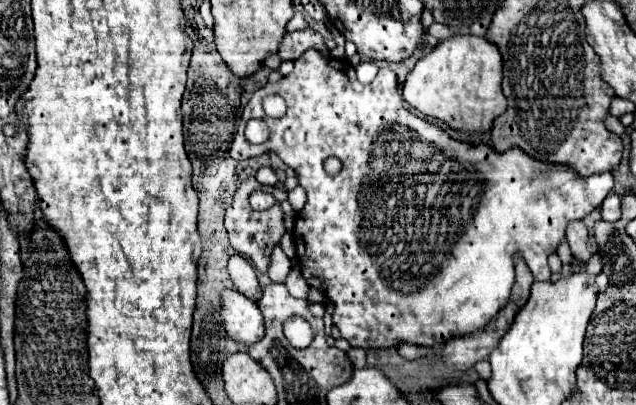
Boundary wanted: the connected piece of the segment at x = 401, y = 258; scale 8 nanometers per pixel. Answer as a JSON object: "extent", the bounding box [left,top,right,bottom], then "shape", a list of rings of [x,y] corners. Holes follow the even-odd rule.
{"extent":[231,50,613,350],"shape":[[[307,50],[299,60],[295,60],[295,70],[289,76],[283,76],[279,82],[267,84],[261,90],[257,90],[251,96],[249,104],[245,106],[241,126],[239,126],[239,130],[237,130],[237,134],[231,142],[231,158],[233,160],[245,160],[245,158],[261,156],[269,150],[275,152],[289,168],[293,168],[297,172],[299,184],[307,192],[307,204],[301,212],[297,212],[295,228],[293,228],[293,240],[295,240],[295,246],[297,246],[297,258],[299,258],[301,274],[303,274],[305,282],[311,288],[321,290],[333,302],[333,306],[335,306],[333,324],[339,328],[341,338],[345,338],[353,348],[365,348],[365,350],[369,350],[369,348],[391,348],[391,346],[399,346],[399,344],[433,346],[435,342],[447,342],[447,338],[461,336],[465,332],[481,330],[507,304],[507,300],[511,296],[511,288],[513,288],[513,282],[515,282],[513,256],[519,252],[525,258],[525,262],[531,268],[535,280],[549,280],[551,274],[549,274],[547,256],[549,256],[549,252],[557,250],[561,238],[565,236],[567,224],[571,220],[581,220],[587,214],[591,214],[597,206],[601,206],[601,202],[613,190],[613,174],[611,172],[603,172],[603,174],[583,178],[567,166],[537,162],[537,160],[529,158],[519,148],[511,148],[505,154],[497,154],[489,146],[469,146],[467,142],[457,142],[457,140],[449,138],[439,126],[429,124],[427,120],[411,114],[403,106],[403,98],[397,90],[397,76],[387,66],[379,68],[379,74],[371,84],[361,84],[355,76],[355,68],[349,62],[335,60],[331,56],[323,56],[317,50]],[[269,94],[279,94],[279,96],[285,98],[287,114],[283,118],[269,118],[263,112],[261,100]],[[251,118],[265,120],[269,130],[271,130],[269,140],[259,144],[259,146],[249,144],[245,134],[243,134],[243,126]],[[331,156],[339,158],[341,166],[343,166],[341,172],[335,174],[335,176],[327,174],[325,166],[323,166],[325,158],[331,158]]]}

